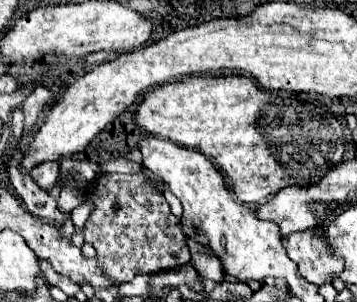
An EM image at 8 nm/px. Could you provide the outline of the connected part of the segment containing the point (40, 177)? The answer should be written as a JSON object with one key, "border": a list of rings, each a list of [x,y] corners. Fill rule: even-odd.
{"border":[[[40,163],[34,173],[30,173],[32,179],[38,183],[38,187],[42,187],[44,191],[52,191],[58,183],[58,163]]]}

